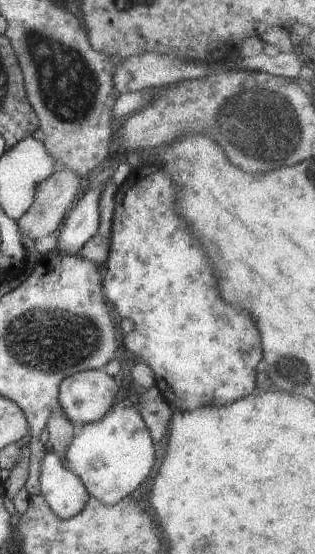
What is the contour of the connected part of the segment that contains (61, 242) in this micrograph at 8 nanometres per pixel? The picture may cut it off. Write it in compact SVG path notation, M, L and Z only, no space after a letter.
M100 186L88 190L76 204L76 208L68 214L56 242L56 252L78 254L84 244L97 234L100 226L98 200L102 191L103 188Z

